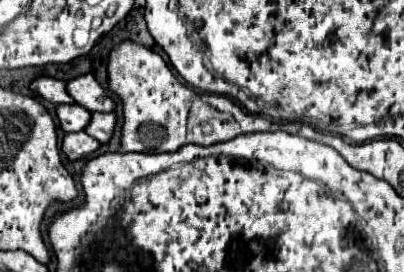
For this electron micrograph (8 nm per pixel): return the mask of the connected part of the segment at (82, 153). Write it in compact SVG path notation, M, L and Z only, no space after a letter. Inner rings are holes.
M66 133L64 135L64 143L62 143L62 151L66 153L66 157L70 161L78 161L78 159L86 159L90 157L96 149L100 147L100 143L90 137L88 133Z

